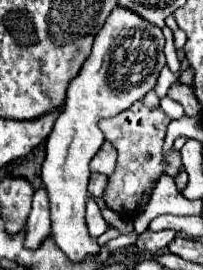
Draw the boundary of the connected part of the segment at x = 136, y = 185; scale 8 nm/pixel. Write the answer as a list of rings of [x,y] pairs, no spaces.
[[[142,101],[134,103],[130,109],[118,113],[116,117],[100,121],[100,129],[116,149],[118,149],[118,161],[114,173],[108,177],[108,187],[104,189],[104,201],[108,209],[118,213],[124,219],[134,219],[136,205],[140,199],[154,189],[158,179],[166,173],[170,177],[176,177],[182,171],[182,157],[180,151],[172,149],[168,163],[162,151],[166,127],[168,127],[168,115],[160,107],[146,107]]]

